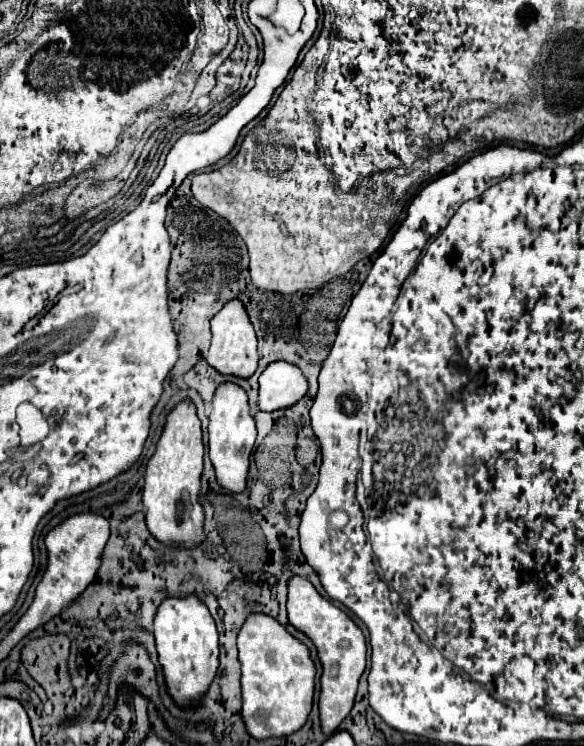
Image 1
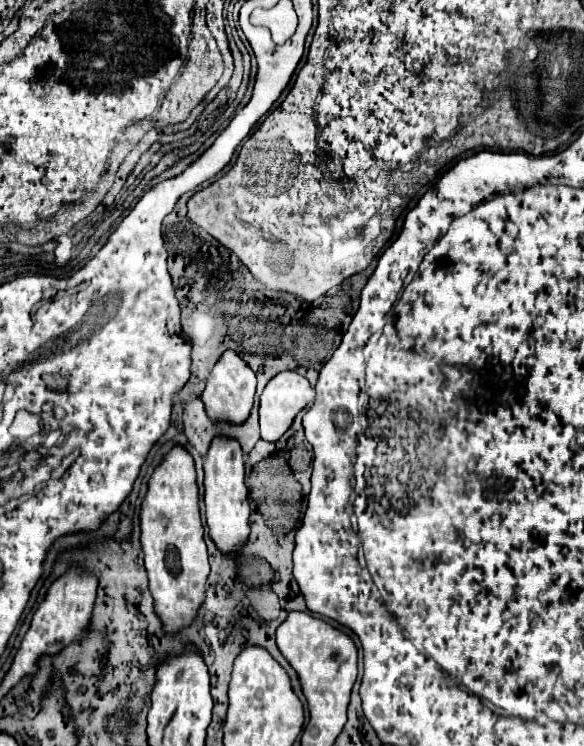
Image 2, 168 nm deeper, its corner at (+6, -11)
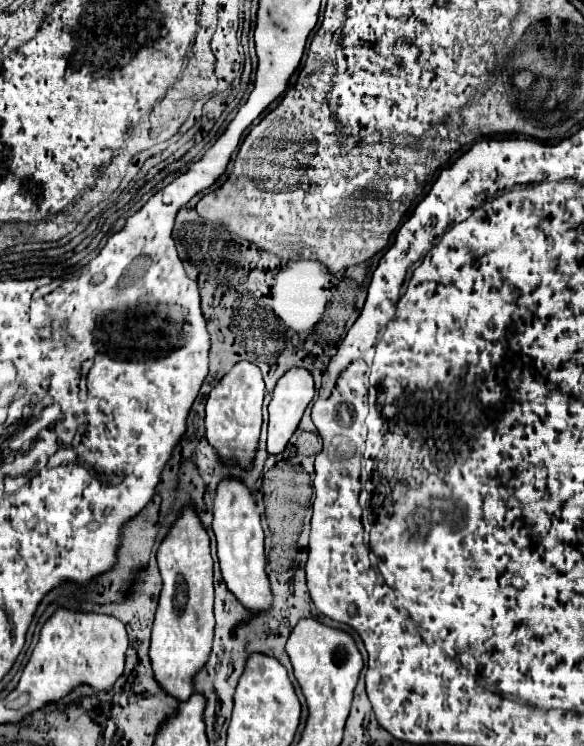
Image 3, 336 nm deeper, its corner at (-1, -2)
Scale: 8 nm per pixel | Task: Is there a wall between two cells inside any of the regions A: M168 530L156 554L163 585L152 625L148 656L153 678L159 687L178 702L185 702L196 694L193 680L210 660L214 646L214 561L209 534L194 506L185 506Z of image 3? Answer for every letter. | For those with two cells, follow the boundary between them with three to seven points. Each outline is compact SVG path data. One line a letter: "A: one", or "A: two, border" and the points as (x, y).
A: one

